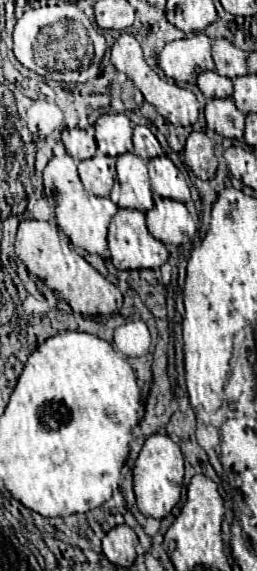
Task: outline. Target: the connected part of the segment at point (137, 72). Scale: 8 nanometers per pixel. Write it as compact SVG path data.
M122 34L122 36L114 42L114 46L112 46L112 64L114 64L120 72L124 72L124 74L140 88L140 92L144 94L146 102L150 102L150 104L156 108L156 112L158 112L162 118L166 118L170 124L174 124L174 126L190 126L190 124L194 124L194 122L198 120L198 100L196 100L196 96L194 96L190 90L184 90L184 88L180 88L180 86L176 86L176 84L170 84L168 80L162 80L162 78L144 62L144 58L142 58L142 48L140 48L138 40L136 40L132 34Z

